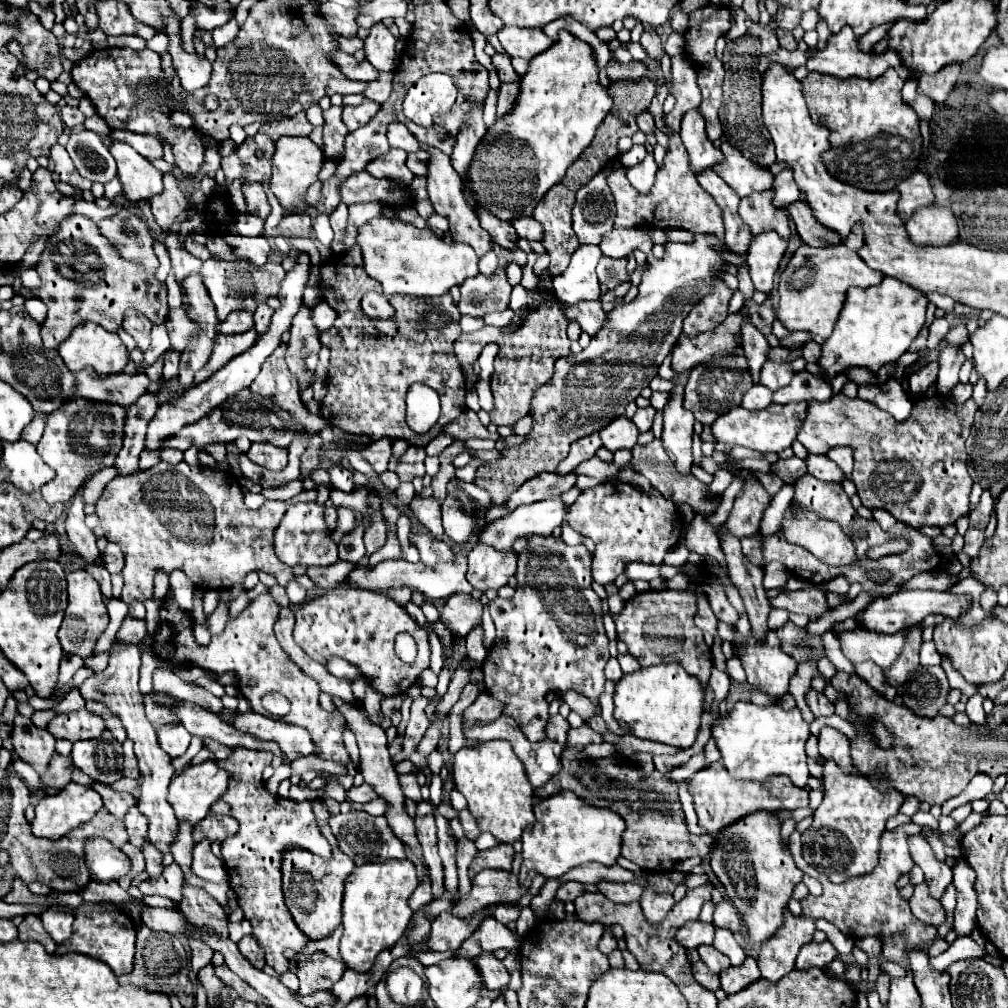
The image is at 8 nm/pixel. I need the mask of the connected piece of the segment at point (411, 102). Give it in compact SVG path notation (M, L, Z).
M422 76L404 96L404 116L418 126L430 126L430 116L450 110L457 95L458 91L450 76Z

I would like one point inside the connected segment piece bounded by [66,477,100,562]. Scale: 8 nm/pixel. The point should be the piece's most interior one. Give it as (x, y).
(83, 538)

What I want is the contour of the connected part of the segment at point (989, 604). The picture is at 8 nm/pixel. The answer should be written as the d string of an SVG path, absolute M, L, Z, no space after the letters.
M987 588L985 594L986 595L981 595L980 604L982 608L988 612L988 615L992 616L994 607L998 605L998 596L993 588Z

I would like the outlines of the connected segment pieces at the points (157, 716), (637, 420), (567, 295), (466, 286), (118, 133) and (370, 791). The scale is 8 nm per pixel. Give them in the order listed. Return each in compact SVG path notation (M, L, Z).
M150 696L144 698L144 704L146 704L146 716L148 716L148 720L152 722L154 728L160 728L162 724L178 722L178 720L170 714L170 710L166 710L164 706L158 706Z
M648 406L648 408L638 408L638 412L634 414L632 422L638 426L640 432L646 432L652 428L652 422L654 422L654 408Z
M580 244L572 254L572 260L564 274L552 278L554 294L566 304L578 304L580 300L598 300L600 284L596 276L602 250L594 244Z
M502 260L502 266L496 270L496 276L486 278L482 274L468 278L462 286L462 298L458 302L460 314L470 314L470 316L486 316L490 312L500 312L508 308L510 300L510 290L512 286L506 280L504 266L508 262Z
M112 130L110 138L130 144L136 152L140 152L148 160L162 158L162 144L154 136L142 136L142 134L134 134L134 132L128 132L128 130Z
M362 784L362 786L352 786L350 790L348 790L348 798L350 800L354 800L354 802L372 802L372 800L376 800L378 798L378 794L374 792L374 788L370 788L370 784Z

